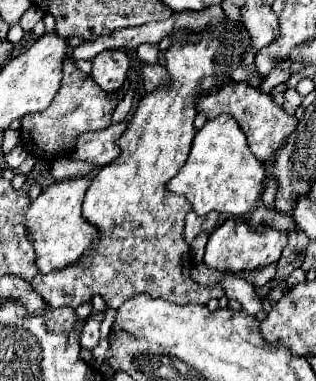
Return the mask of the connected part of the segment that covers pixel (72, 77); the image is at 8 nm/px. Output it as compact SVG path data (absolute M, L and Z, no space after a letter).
M65 59L63 81L53 103L45 111L21 119L21 143L31 155L43 161L67 157L73 151L77 135L111 125L111 113L115 105L117 101L109 99L109 95L89 75L83 75L73 59Z

